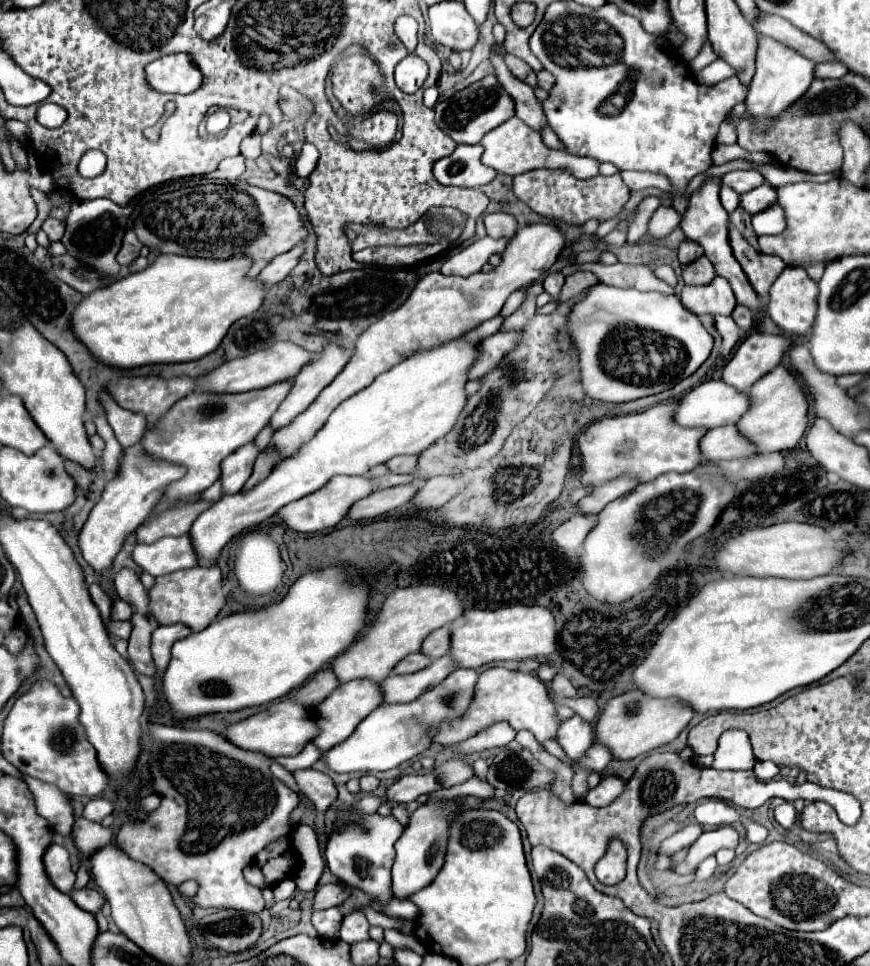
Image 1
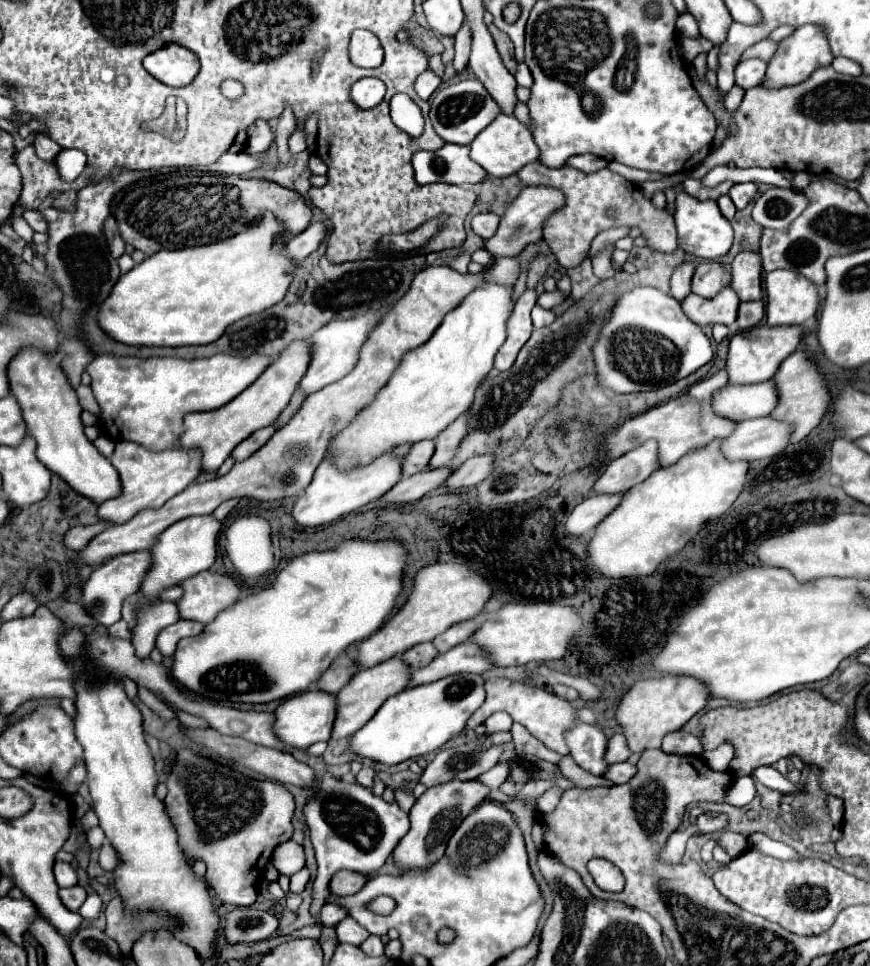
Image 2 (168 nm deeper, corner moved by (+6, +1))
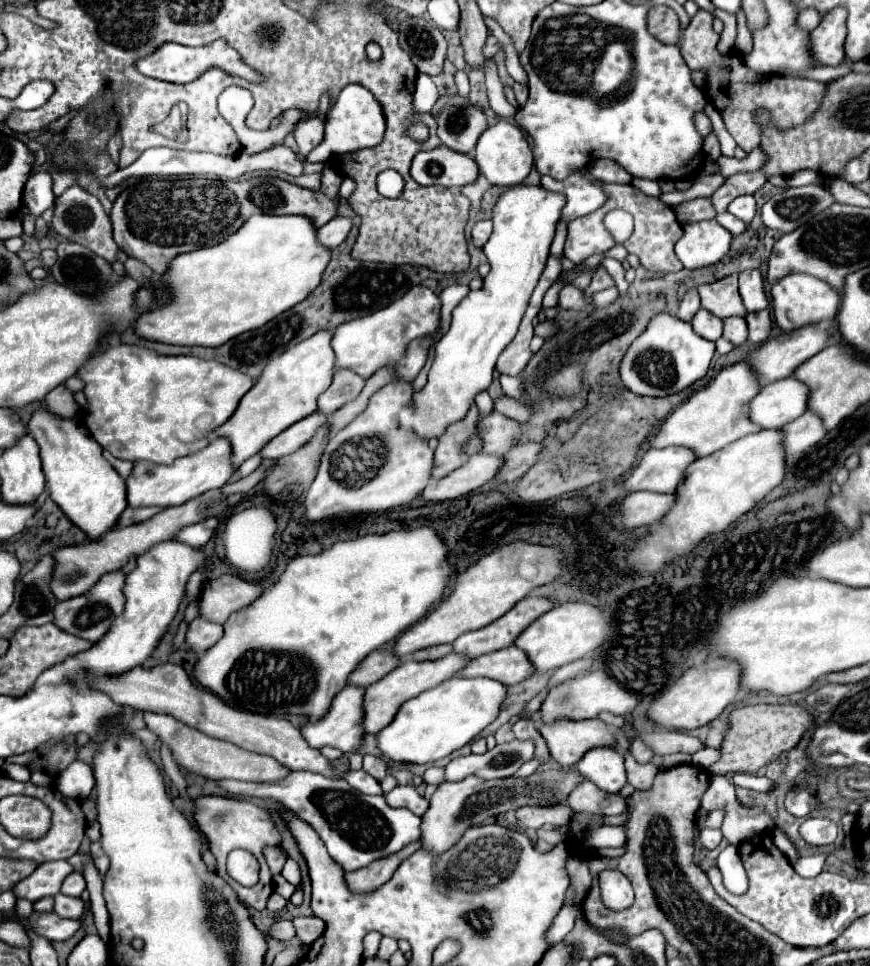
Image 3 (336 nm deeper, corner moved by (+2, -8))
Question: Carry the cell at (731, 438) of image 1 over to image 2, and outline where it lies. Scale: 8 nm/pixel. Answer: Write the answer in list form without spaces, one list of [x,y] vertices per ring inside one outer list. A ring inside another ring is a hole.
[[[772,417],[736,423],[730,437],[720,441],[720,453],[732,461],[754,461],[780,453],[788,443],[790,427]]]

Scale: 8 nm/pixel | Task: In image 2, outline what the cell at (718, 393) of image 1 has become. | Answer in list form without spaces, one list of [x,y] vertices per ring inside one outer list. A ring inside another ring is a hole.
[[[772,381],[756,385],[726,385],[712,395],[712,409],[716,415],[730,421],[744,421],[766,417],[776,407],[778,395]]]

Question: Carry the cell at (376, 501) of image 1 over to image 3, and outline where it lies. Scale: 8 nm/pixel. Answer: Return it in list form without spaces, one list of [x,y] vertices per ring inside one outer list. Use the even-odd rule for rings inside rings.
[[[478,452],[470,456],[462,468],[454,470],[452,474],[438,480],[436,484],[434,482],[428,484],[428,488],[422,492],[422,498],[424,500],[460,498],[494,480],[502,466],[504,466],[502,456],[490,456],[490,454]]]

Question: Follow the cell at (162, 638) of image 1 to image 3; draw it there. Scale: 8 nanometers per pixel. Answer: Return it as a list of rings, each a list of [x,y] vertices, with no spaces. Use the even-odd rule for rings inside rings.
[[[198,616],[190,622],[190,630],[186,634],[186,646],[194,652],[204,652],[212,644],[216,644],[224,636],[224,628],[216,622],[206,620],[204,616]]]

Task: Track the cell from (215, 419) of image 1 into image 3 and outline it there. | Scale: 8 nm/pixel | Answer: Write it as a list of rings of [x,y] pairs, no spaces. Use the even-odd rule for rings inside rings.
[[[320,330],[308,340],[282,352],[264,368],[256,380],[256,388],[252,388],[252,392],[240,400],[240,408],[236,408],[234,416],[230,416],[228,424],[216,430],[216,436],[230,438],[234,466],[240,466],[246,458],[260,452],[260,448],[264,448],[264,444],[268,444],[280,432],[318,408],[318,396],[326,392],[332,382],[336,354],[330,346],[330,340],[332,330]]]

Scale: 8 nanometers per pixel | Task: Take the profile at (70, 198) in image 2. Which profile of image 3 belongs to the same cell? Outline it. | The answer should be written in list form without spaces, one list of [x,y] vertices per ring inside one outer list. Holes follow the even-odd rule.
[[[72,186],[62,196],[56,198],[52,228],[60,236],[64,236],[66,240],[76,242],[76,244],[84,244],[86,248],[90,248],[92,252],[96,252],[104,260],[116,262],[118,246],[112,240],[112,222],[110,222],[110,216],[104,212],[100,200],[96,196],[92,196],[92,194],[88,194],[86,190],[82,190],[80,186]]]

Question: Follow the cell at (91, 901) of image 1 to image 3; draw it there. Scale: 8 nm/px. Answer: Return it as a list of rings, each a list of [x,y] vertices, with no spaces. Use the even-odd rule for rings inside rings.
[[[56,894],[56,902],[54,902],[54,912],[60,918],[82,918],[84,914],[84,902],[80,898],[72,898],[72,896],[64,896],[64,894]]]

